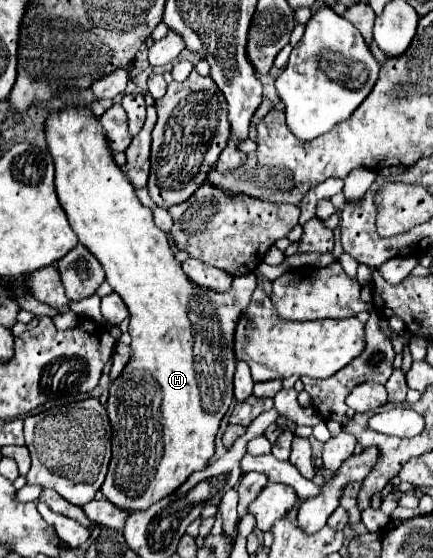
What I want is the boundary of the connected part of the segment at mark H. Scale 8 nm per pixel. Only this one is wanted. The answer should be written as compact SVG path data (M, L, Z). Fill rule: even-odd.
M65 105L59 115L49 115L45 119L45 139L47 139L47 147L49 147L49 153L53 157L53 163L55 163L55 191L57 191L57 197L59 197L59 203L63 207L63 211L67 213L67 219L71 223L71 229L75 231L79 243L83 247L87 247L97 259L99 263L103 265L105 269L105 275L107 275L107 283L113 287L115 293L121 295L121 299L125 301L127 309L129 309L129 315L131 315L131 321L129 321L129 333L133 337L131 341L131 359L127 363L127 367L123 369L123 373L111 383L109 387L109 401L107 401L107 413L109 413L109 419L111 419L111 427L113 427L113 457L111 457L111 463L109 463L109 473L105 477L105 483L101 485L101 493L111 501L115 503L115 507L119 509L127 509L127 511L143 511L147 507L151 507L151 503L157 503L159 499L171 495L173 491L177 491L191 473L195 471L201 471L203 467L207 467L209 459L213 457L215 453L215 435L219 431L219 425L221 425L221 419L225 417L231 401L233 401L233 373L235 373L235 355L233 355L233 331L235 331L235 325L243 313L243 309L247 307L247 303L251 301L251 293L255 291L255 275L249 273L249 275L243 275L243 277L235 277L233 279L233 287L219 295L215 291L209 291L209 289L199 289L195 287L187 277L185 273L181 271L181 263L173 257L173 251L169 247L169 241L167 241L167 235L155 227L153 223L153 215L151 215L151 209L147 209L145 205L141 205L141 201L137 199L135 195L135 189L133 185L129 183L129 179L123 175L123 171L119 169L119 165L113 161L113 153L111 149L107 147L107 139L105 139L105 131L101 127L101 123L97 121L97 117L93 115L93 111L89 107L83 107L83 105Z

